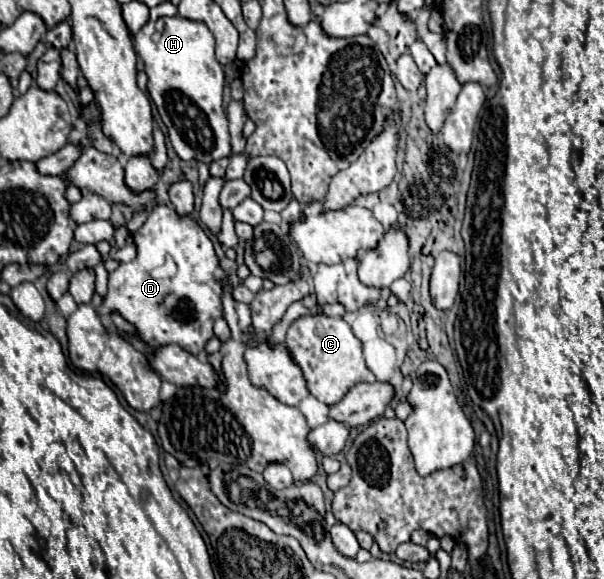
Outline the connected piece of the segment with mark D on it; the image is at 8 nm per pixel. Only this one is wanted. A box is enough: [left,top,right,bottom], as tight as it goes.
[99,205,227,355]

